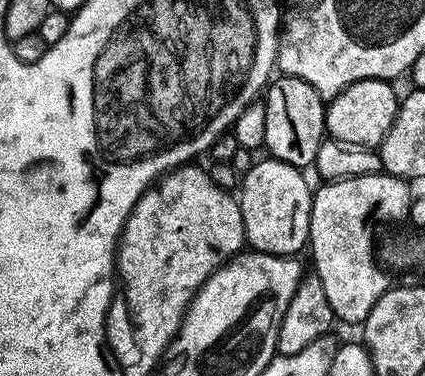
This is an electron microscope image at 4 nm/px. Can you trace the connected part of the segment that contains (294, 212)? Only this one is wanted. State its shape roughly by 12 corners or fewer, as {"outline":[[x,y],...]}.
{"outline":[[263,158],[238,199],[249,249],[305,251],[313,189]]}

